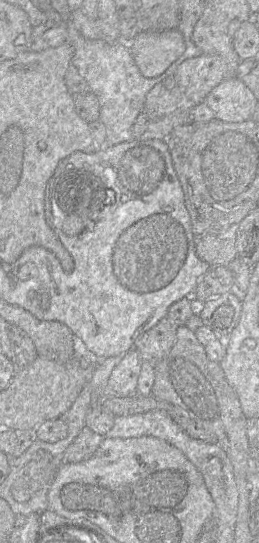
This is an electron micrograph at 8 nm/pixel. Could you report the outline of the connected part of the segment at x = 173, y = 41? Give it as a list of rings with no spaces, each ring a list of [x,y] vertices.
[[[178,29],[139,32],[128,44],[137,67],[146,78],[164,73],[186,49],[183,35]]]

